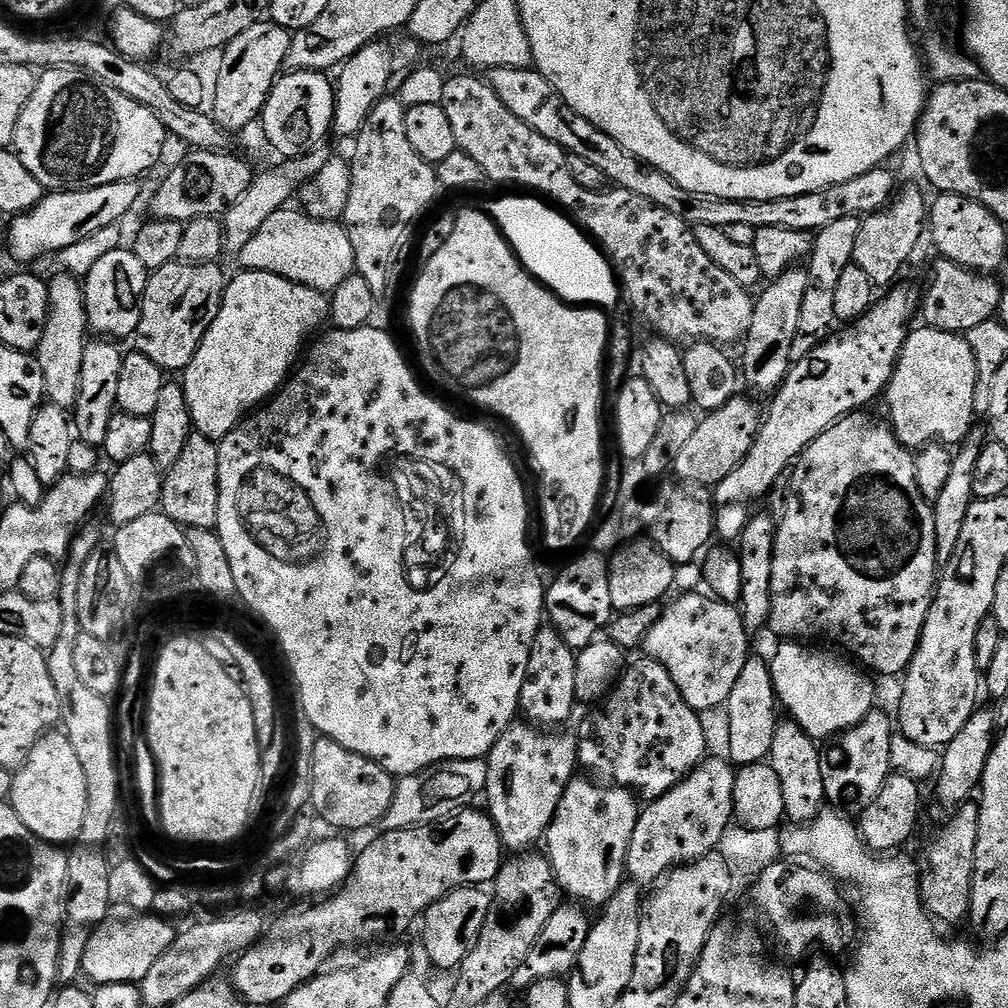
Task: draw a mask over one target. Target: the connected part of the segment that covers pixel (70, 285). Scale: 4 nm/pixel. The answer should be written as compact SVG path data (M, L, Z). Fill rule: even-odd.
M65 270L57 273L53 280L47 281L48 321L42 342L38 342L34 355L38 366L42 366L45 397L53 404L72 410L76 407L82 382L82 350L89 339L90 329L81 277L73 276Z

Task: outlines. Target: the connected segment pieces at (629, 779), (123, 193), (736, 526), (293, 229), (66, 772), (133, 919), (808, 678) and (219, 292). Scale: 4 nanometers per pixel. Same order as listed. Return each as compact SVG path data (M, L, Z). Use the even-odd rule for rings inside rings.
M640 658L640 661L638 661L632 669L629 667L627 671L620 676L615 683L615 687L604 696L602 703L599 706L593 707L591 710L593 710L593 712L581 722L580 732L578 731L577 758L579 760L579 767L583 770L585 768L585 770L588 771L585 773L591 774L597 781L611 782L613 785L631 790L641 801L651 802L662 798L662 794L666 794L674 786L678 786L678 782L682 782L687 778L709 755L708 736L704 733L703 722L700 721L703 720L701 713L694 711L686 702L686 698L682 698L678 686L674 686L674 678L670 678L666 666L662 666L656 660Z
M123 180L82 191L47 193L38 206L19 213L13 219L15 221L8 234L8 248L20 262L32 262L45 253L57 254L94 232L119 223L132 208L141 189L137 181Z
M896 286L885 291L873 303L871 310L866 315L841 327L829 340L822 342L822 346L810 350L810 354L806 354L806 358L795 361L788 369L788 377L784 379L780 389L771 397L772 405L766 408L766 415L754 438L754 446L750 446L750 454L746 454L746 458L742 458L739 466L730 470L730 474L726 474L726 478L722 478L722 482L715 485L715 535L719 539L721 536L724 540L739 541L740 535L744 533L746 526L757 511L756 503L775 486L776 479L784 471L785 475L795 465L801 454L810 446L810 442L814 442L814 438L818 438L818 434L830 430L830 426L834 426L834 422L846 418L851 412L867 409L869 407L867 404L872 404L879 396L881 399L885 395L896 370L900 351L910 331L908 323L915 316L917 319L918 309L922 304L922 296L919 291L915 292L912 288L900 287Z
M283 208L276 211L262 224L258 233L250 240L238 254L240 266L247 271L276 273L296 284L308 285L312 289L330 294L342 284L349 276L355 273L355 262L353 246L350 245L350 238L346 234L343 225L337 221L315 220L307 213L299 209L290 210Z
M63 730L45 732L38 743L29 750L23 764L14 772L10 803L18 818L22 818L26 830L30 830L39 840L45 840L47 844L68 846L80 839L80 831L86 822L87 797L86 774L82 774L82 762L78 762L78 753L75 752L74 746L70 746L68 733Z
M113 903L109 905L106 918L95 928L87 940L83 955L83 975L101 984L140 983L150 966L169 949L178 935L163 917L149 911L138 910L132 905Z
M784 642L781 645L770 656L773 685L779 703L788 707L787 715L802 726L808 736L824 742L827 736L835 737L847 728L853 728L874 710L875 704L872 703L876 700L876 688L851 659L835 651L823 652L820 649L823 647L809 646L804 642Z
M173 262L155 269L149 275L148 285L144 291L144 301L140 304L140 324L136 328L134 348L135 351L146 354L146 358L150 358L150 362L163 368L165 373L172 374L176 371L179 373L188 367L206 334L206 330L214 322L214 318L222 306L226 287L226 275L224 276L220 266L216 262L210 264Z

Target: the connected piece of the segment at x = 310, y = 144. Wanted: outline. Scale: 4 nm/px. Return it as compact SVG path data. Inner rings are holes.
M285 71L280 79L270 90L266 98L266 106L260 113L259 127L264 127L264 136L268 144L277 152L277 157L291 158L304 156L310 150L314 150L319 144L325 143L334 128L336 119L336 90L333 81L327 80L324 72L293 72Z

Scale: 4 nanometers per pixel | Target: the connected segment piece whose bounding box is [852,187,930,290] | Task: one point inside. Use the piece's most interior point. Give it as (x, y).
(886, 241)

